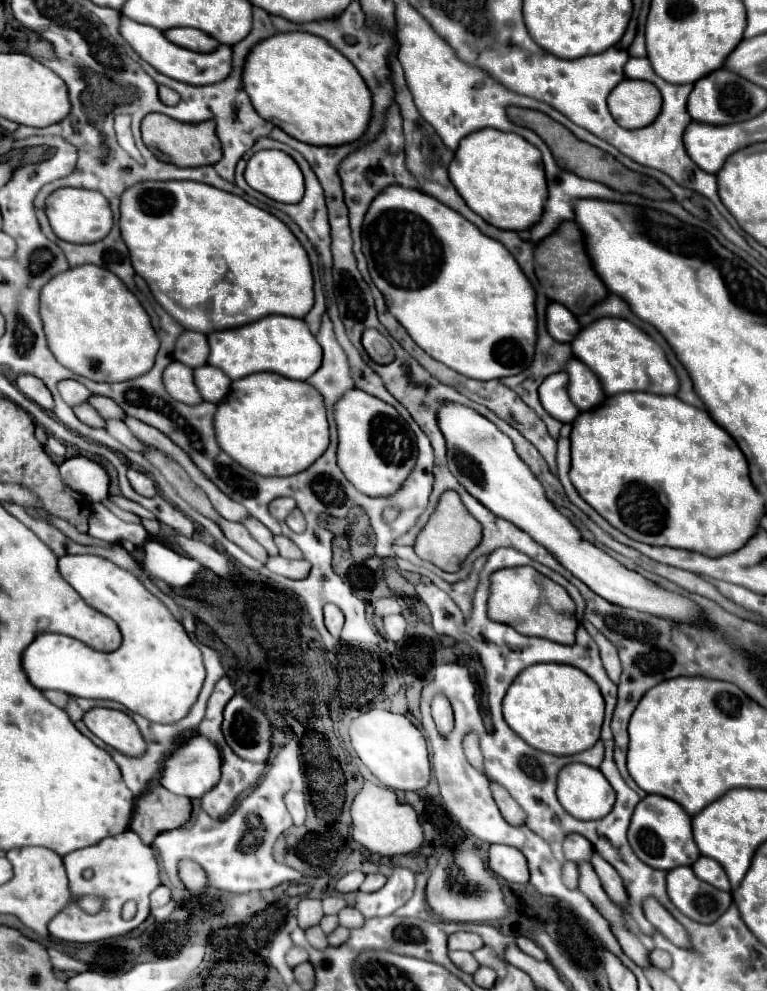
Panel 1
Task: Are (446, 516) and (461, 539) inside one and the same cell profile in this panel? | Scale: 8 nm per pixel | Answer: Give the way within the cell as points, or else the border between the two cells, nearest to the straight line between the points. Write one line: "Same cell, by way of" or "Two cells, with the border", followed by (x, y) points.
Same cell, by way of (450, 529)

